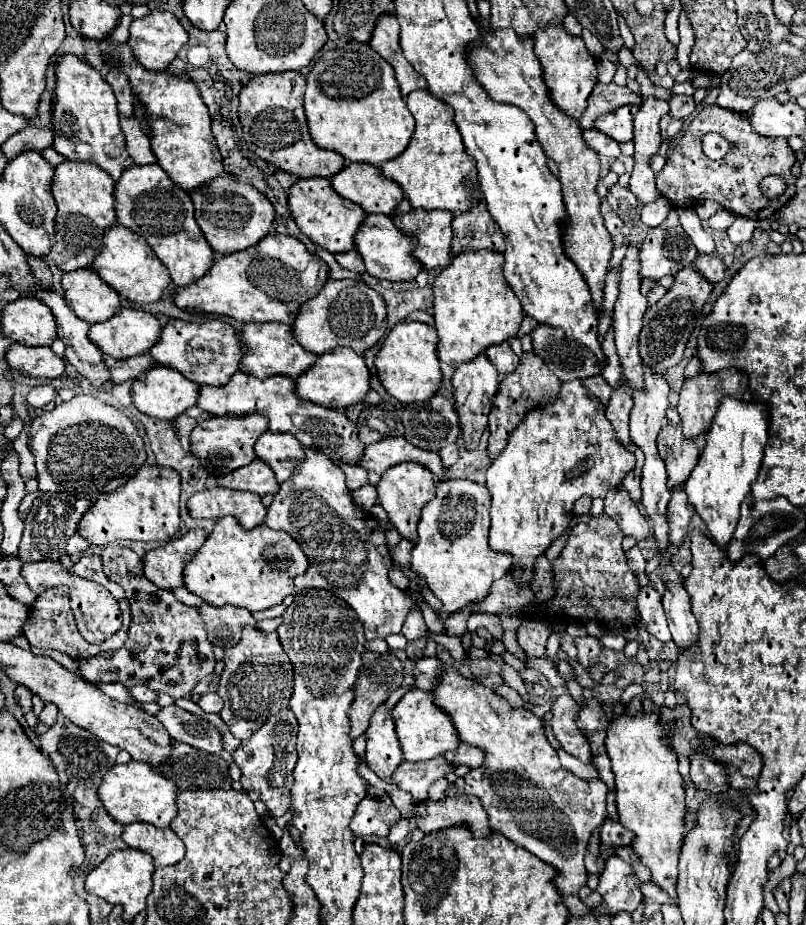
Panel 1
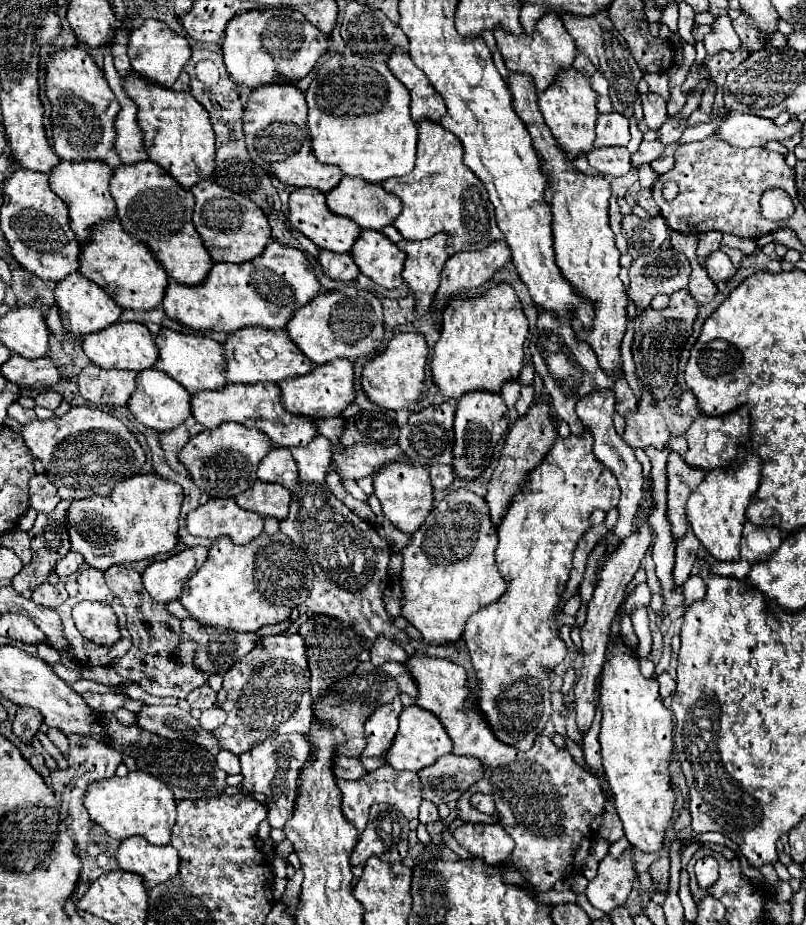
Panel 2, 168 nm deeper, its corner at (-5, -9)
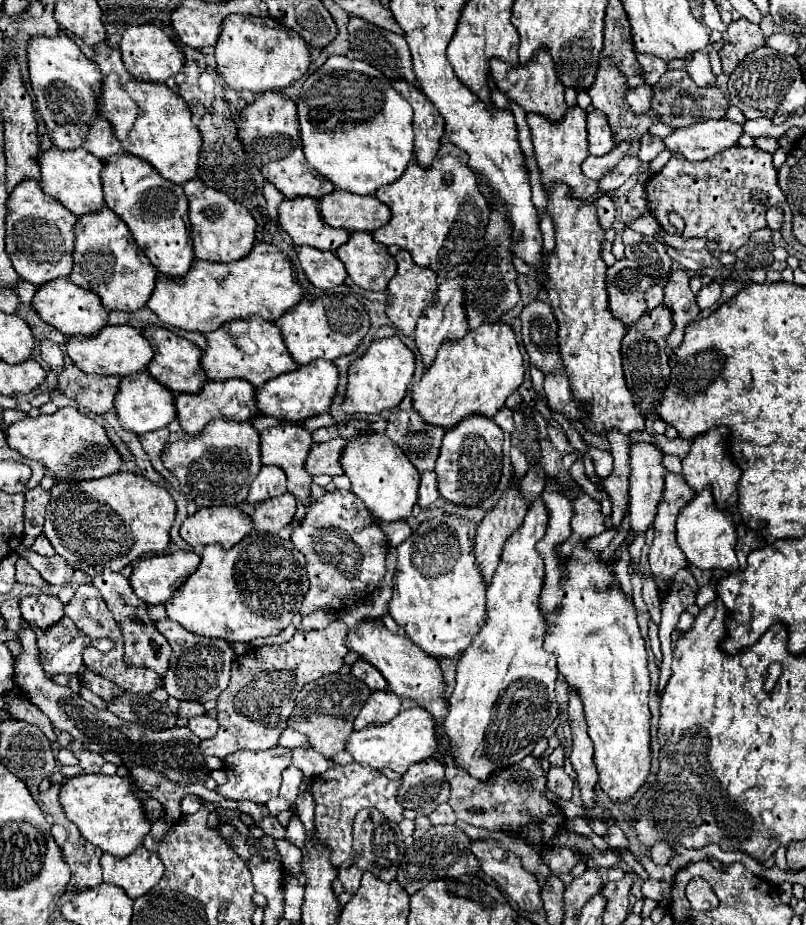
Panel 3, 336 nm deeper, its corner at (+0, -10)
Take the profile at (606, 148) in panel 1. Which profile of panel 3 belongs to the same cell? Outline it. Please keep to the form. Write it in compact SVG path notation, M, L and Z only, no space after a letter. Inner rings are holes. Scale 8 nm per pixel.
M626 140L620 148L614 148L612 152L608 152L608 154L604 154L604 156L598 156L598 158L588 156L588 158L584 160L584 164L582 164L584 176L588 176L588 178L592 178L592 180L604 178L604 176L614 168L614 164L616 164L618 160L622 160L622 156L624 156L624 152L628 150L628 146L630 146L630 142Z

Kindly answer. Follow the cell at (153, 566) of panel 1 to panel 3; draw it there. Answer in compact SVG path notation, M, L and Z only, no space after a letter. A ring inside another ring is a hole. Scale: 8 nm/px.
M186 550L140 558L130 576L132 590L146 604L164 604L196 572L198 564L200 556Z

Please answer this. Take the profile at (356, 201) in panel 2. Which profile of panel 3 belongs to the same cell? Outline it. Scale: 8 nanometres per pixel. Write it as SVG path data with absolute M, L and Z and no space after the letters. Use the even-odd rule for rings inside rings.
M334 190L332 194L320 198L320 214L324 222L330 224L332 228L344 228L348 232L358 232L358 230L374 232L390 220L388 206L380 204L376 196L352 196L350 192L340 192L340 190Z

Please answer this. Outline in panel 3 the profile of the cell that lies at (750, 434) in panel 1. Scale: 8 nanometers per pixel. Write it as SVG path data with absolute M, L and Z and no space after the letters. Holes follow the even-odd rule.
M700 492L700 496L694 496L694 500L688 506L684 506L676 524L676 542L684 552L688 564L700 570L726 570L726 572L738 570L738 558L734 552L736 546L734 520L732 516L728 516L728 512L720 512L712 504L712 492Z

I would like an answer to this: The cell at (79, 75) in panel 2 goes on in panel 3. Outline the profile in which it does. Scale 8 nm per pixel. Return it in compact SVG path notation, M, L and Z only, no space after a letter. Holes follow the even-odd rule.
M60 32L58 36L32 36L28 40L28 70L30 84L36 94L38 112L48 128L48 136L54 146L62 150L74 150L84 142L88 124L98 116L96 98L100 96L102 74L92 60L88 60L76 42Z

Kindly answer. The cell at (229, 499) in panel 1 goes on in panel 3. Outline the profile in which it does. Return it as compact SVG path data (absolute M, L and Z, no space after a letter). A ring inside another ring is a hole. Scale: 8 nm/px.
M200 508L188 516L180 528L180 536L190 546L220 544L230 550L252 530L252 520L238 508Z

